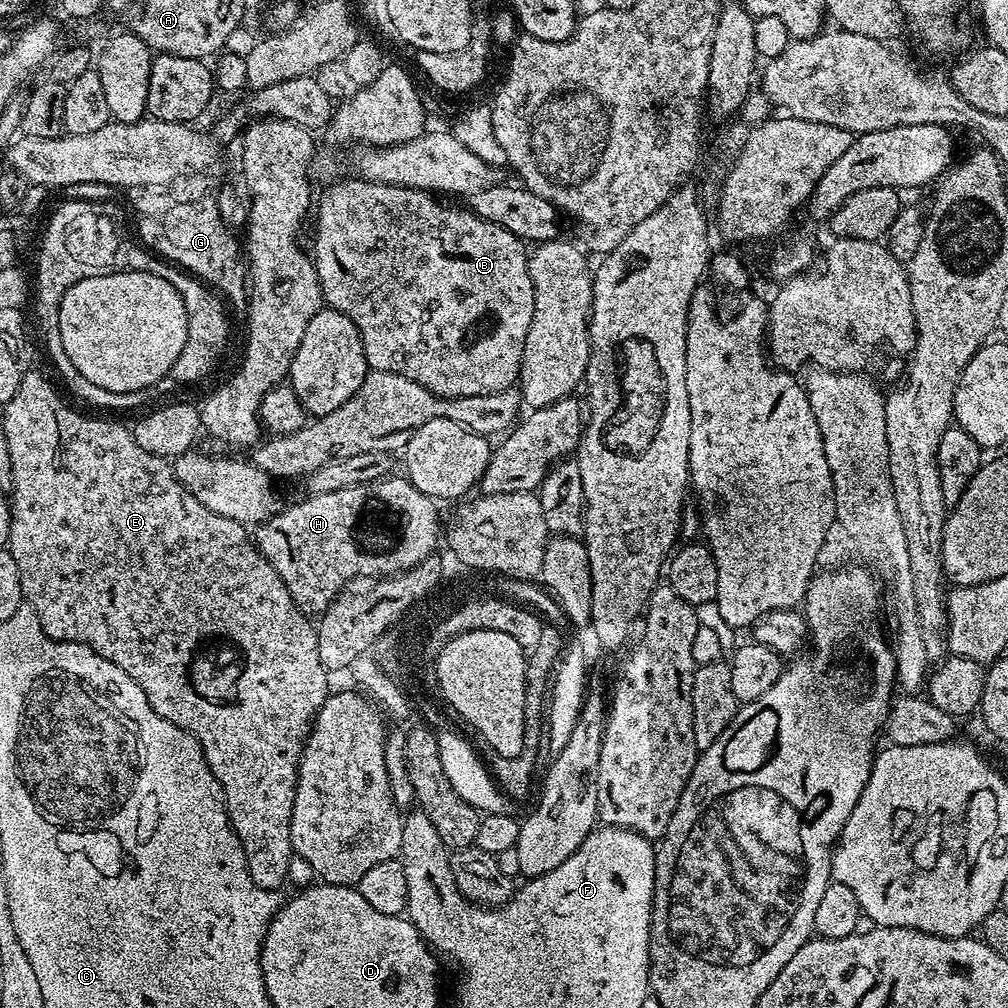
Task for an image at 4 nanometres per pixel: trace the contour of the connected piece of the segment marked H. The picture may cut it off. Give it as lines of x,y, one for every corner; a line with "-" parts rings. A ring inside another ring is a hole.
389,474
375,480
374,482
366,482
362,486
350,486
342,490
334,490
333,492
318,492
309,495
309,500
300,500
297,504
281,507
275,516
271,516
269,520
263,524
257,524
254,528
254,543
260,549
260,553
267,558
270,566
274,566
274,570
278,570
278,574
282,578
282,582
288,588
290,598
296,604
297,608
305,614
323,614
328,609
329,604
352,583
353,580
361,578
392,578
401,572
408,572
415,564
421,564
422,561
429,559
433,555
432,551
436,548
436,539
441,539
442,528
440,532
440,520
436,517
437,505
431,496
422,494
408,481
403,475

